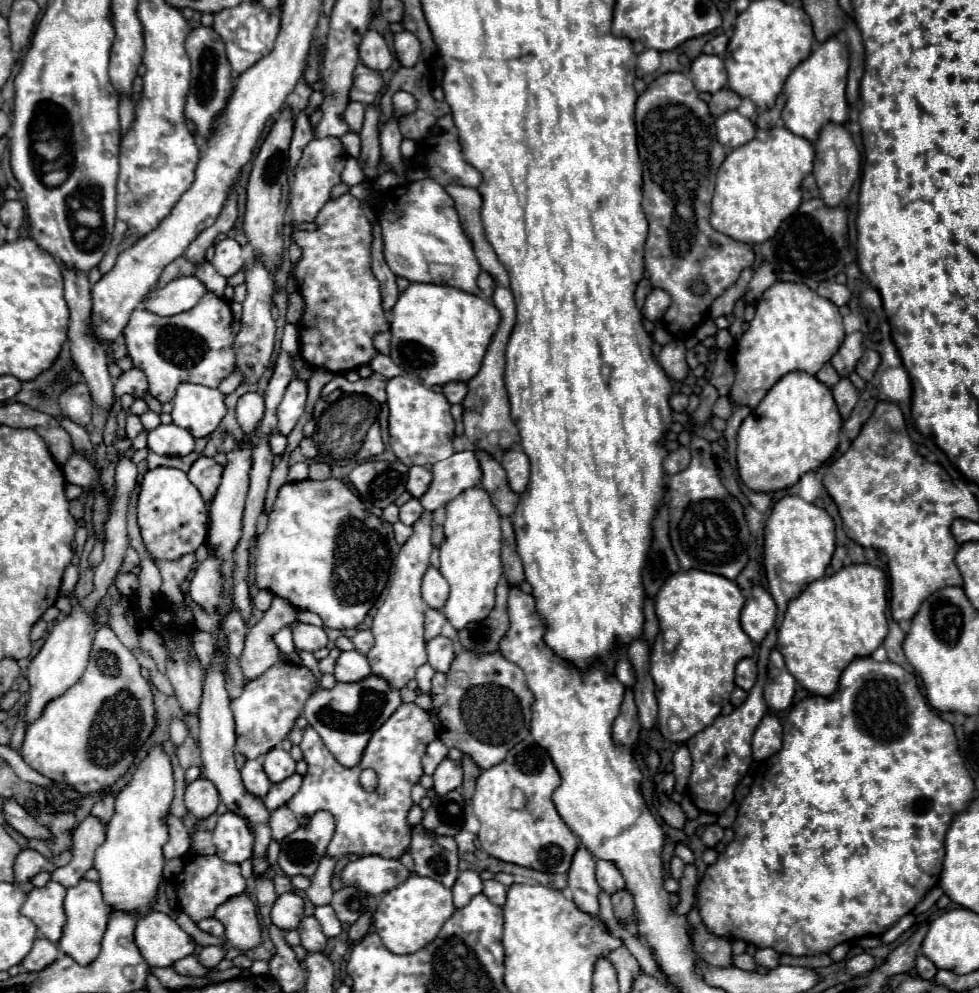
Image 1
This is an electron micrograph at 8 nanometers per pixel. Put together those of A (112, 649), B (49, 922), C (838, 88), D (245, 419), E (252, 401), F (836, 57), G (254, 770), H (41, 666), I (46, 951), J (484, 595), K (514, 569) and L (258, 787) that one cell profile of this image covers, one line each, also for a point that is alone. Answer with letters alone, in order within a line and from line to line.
A
B
C F
D E
G L
H
I
J
K

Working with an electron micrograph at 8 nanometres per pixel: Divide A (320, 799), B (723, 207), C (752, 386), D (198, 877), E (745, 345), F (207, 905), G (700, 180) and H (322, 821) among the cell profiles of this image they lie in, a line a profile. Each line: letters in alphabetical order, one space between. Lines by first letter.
A
B
C E
D F
G
H

